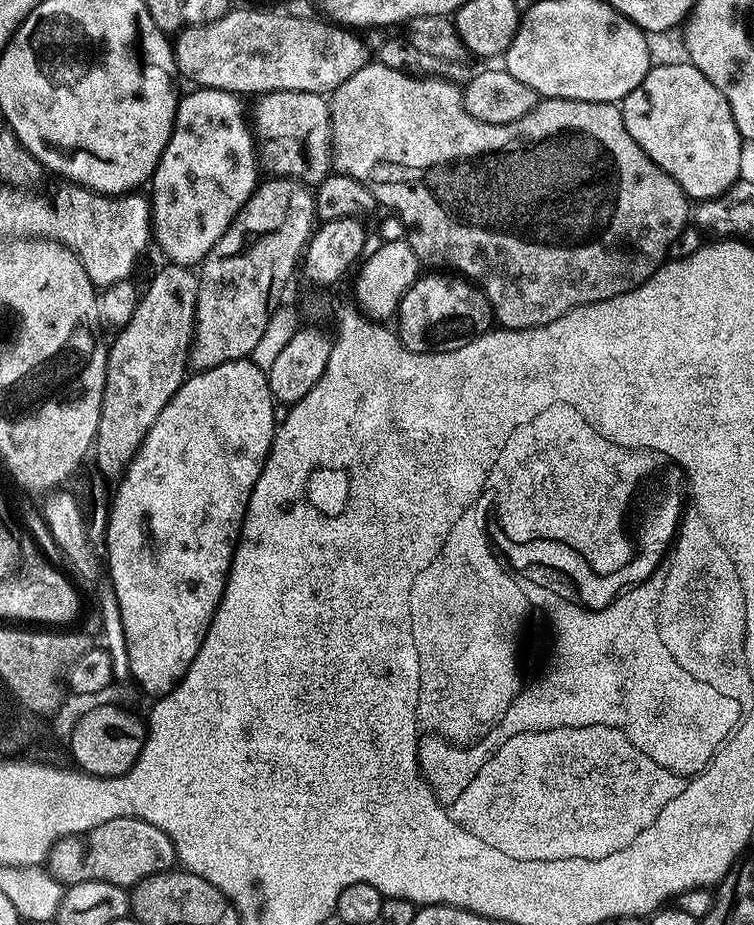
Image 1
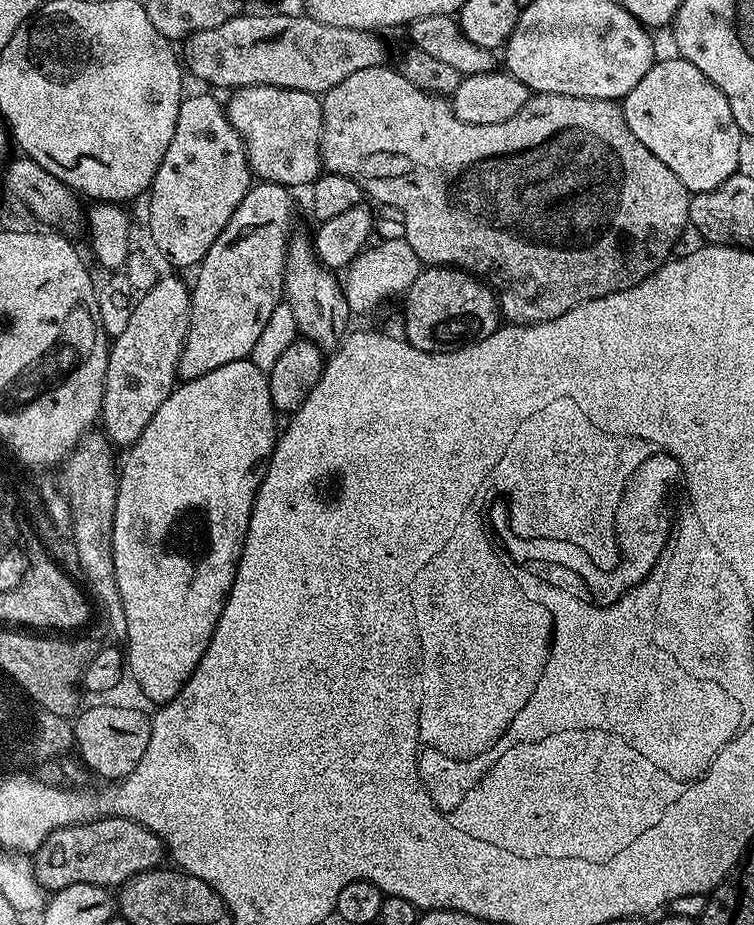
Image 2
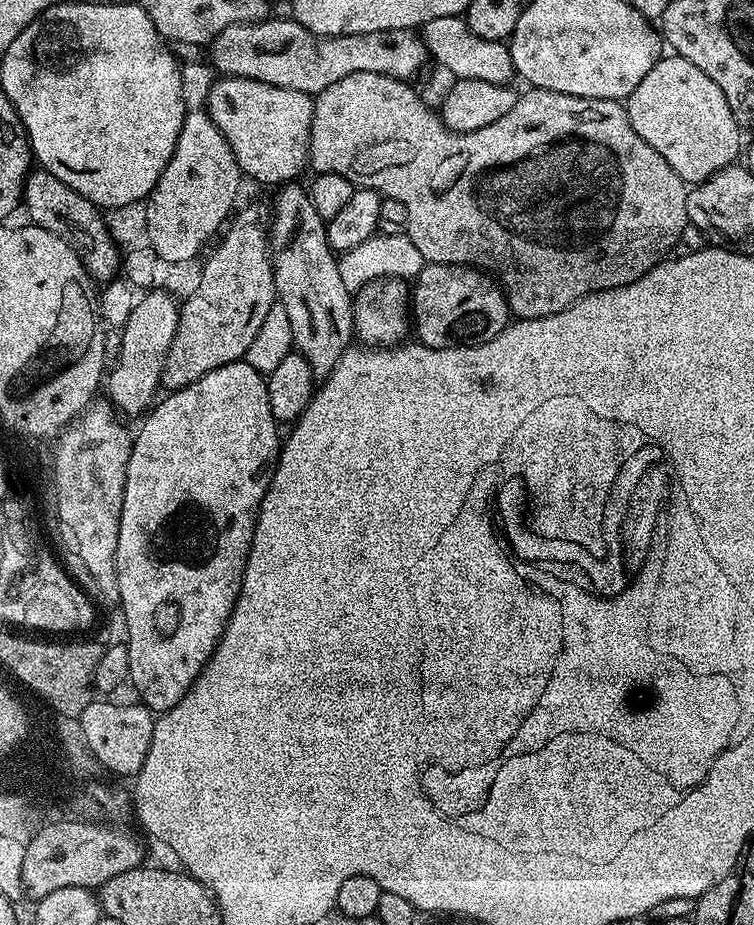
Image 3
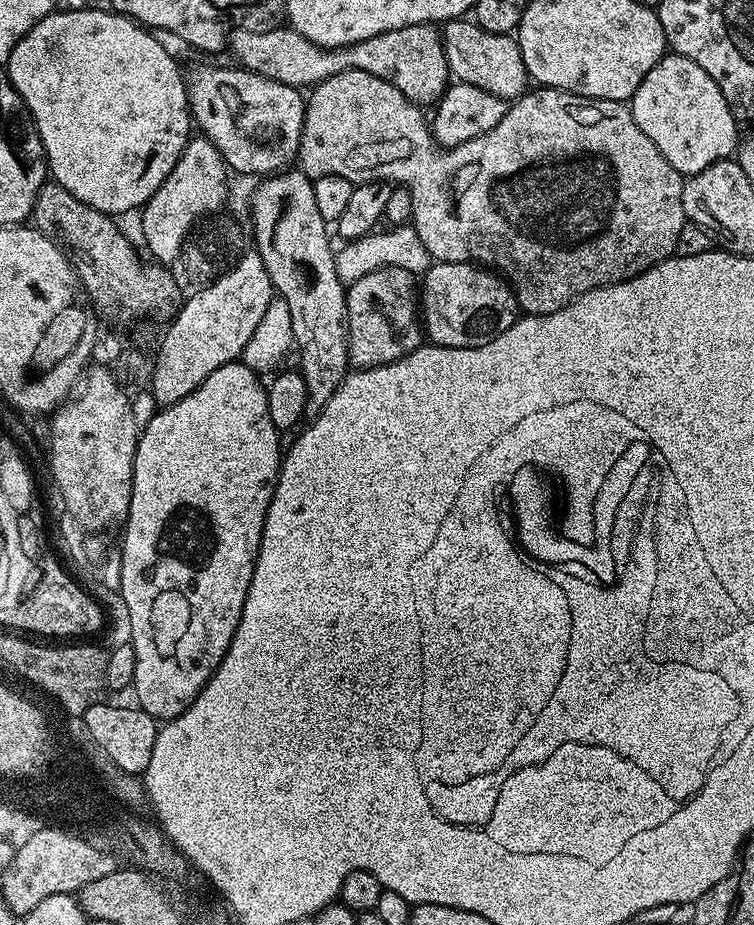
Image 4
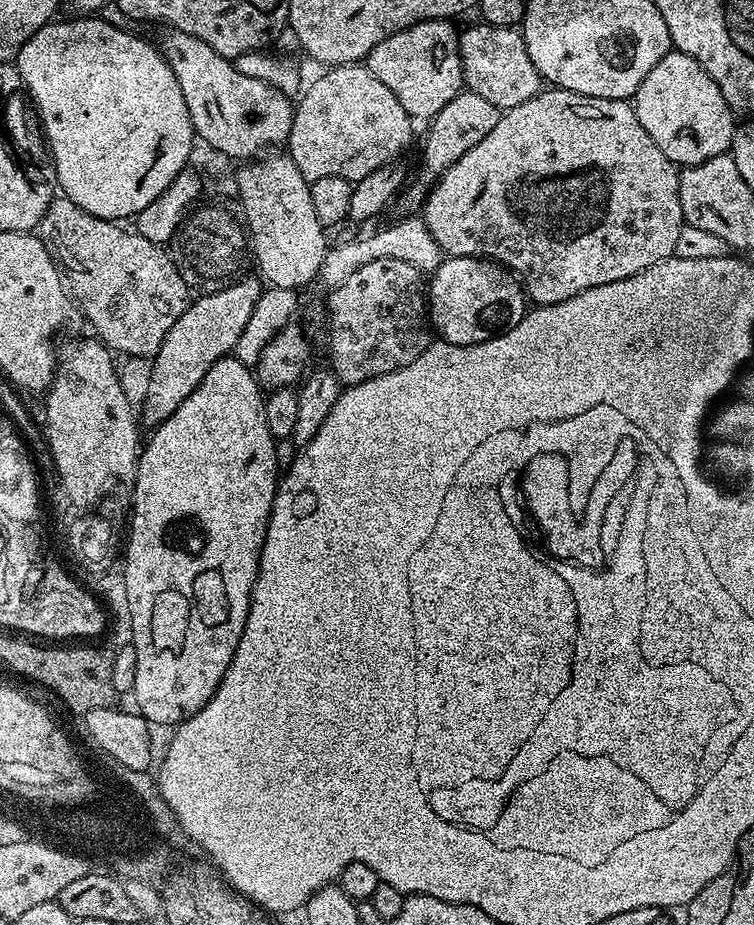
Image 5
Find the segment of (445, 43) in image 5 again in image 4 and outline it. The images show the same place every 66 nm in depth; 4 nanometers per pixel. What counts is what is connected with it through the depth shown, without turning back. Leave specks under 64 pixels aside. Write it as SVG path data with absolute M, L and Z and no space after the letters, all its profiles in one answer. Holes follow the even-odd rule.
M430 24L402 26L398 30L366 38L349 48L319 48L310 42L310 38L302 38L302 34L290 26L277 26L265 32L237 30L230 37L230 52L231 48L232 56L236 59L233 61L239 67L301 90L353 68L366 70L366 74L374 74L390 82L402 90L411 104L432 106L444 95L444 89L450 84L443 39L441 33Z

